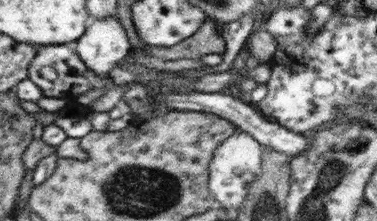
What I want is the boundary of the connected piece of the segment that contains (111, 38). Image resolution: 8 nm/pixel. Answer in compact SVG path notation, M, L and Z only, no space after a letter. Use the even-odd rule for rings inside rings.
M105 18L105 20L96 20L92 22L89 29L86 30L85 36L77 41L77 55L81 57L85 66L89 70L93 70L99 78L110 78L109 72L119 65L123 58L126 58L131 50L129 39L125 32L125 28L119 20L113 18Z

